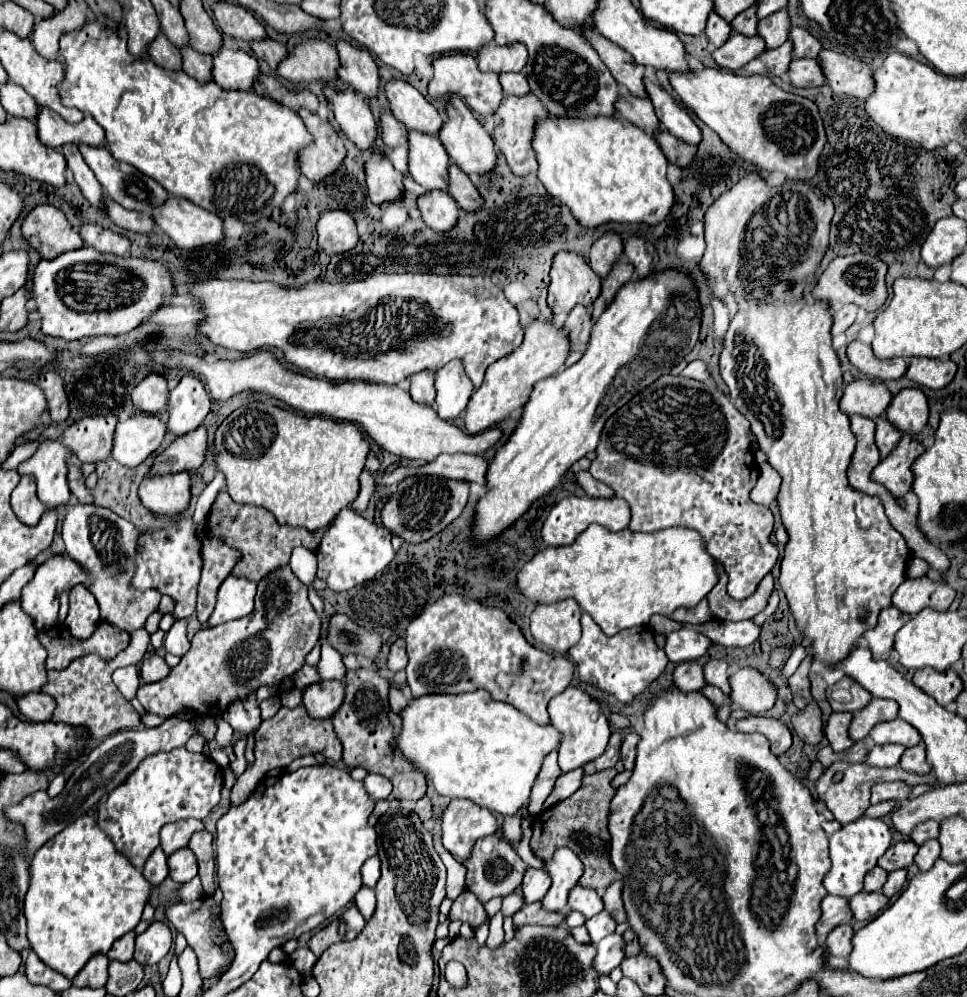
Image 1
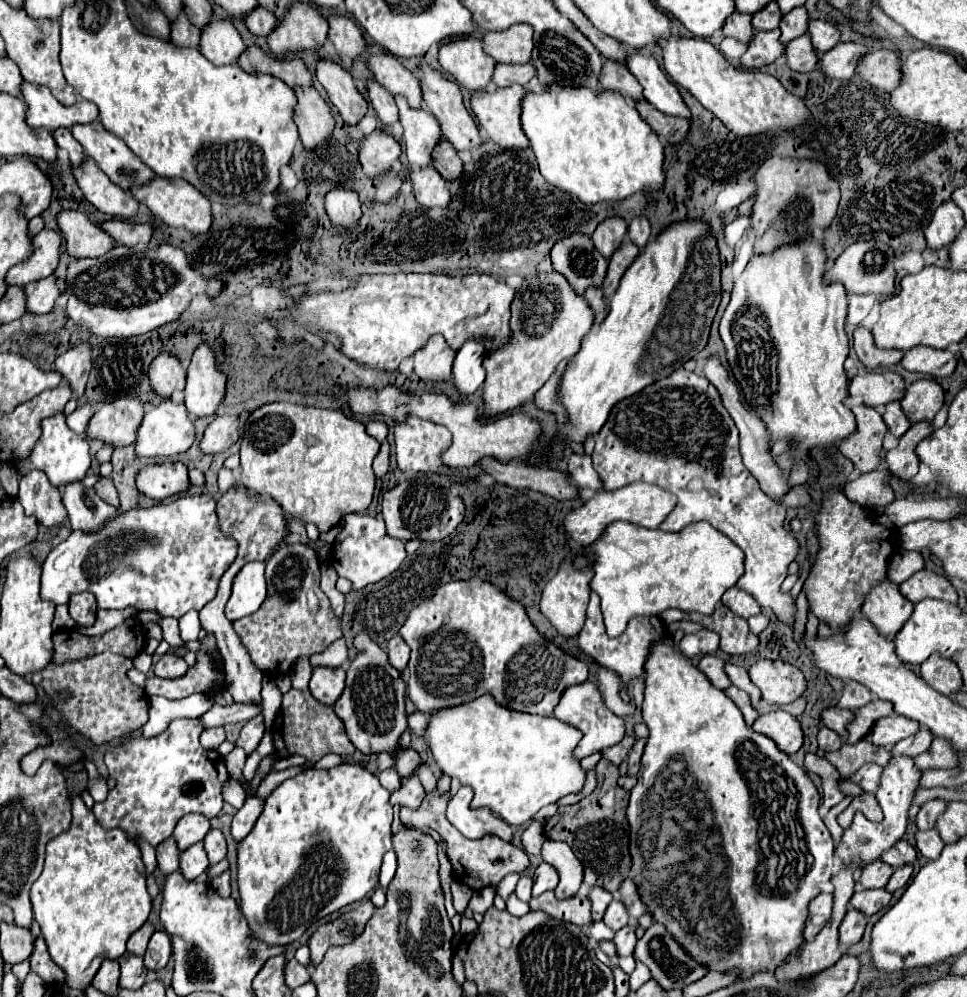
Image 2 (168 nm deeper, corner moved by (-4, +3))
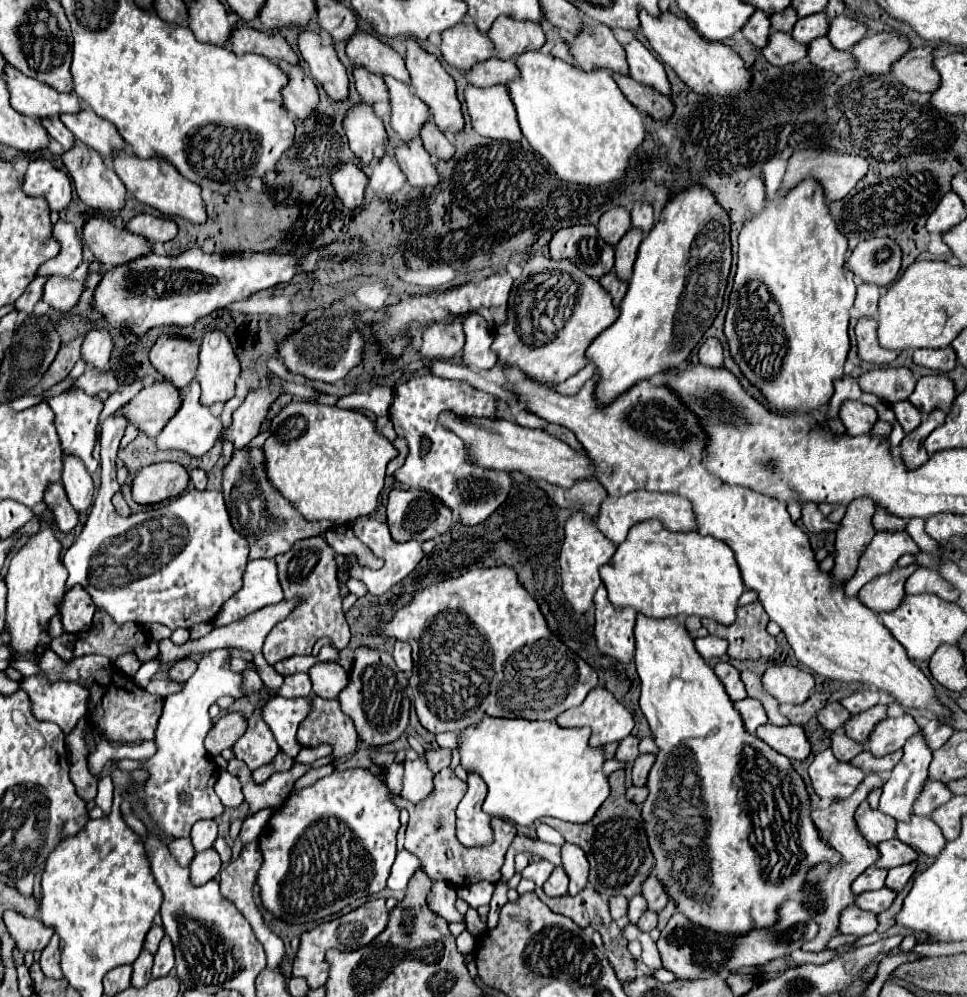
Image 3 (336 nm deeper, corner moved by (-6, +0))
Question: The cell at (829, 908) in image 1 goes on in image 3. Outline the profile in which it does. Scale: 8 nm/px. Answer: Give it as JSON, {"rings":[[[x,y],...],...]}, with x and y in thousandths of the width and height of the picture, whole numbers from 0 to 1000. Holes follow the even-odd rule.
{"rings":[[[817,902],[805,910],[805,926],[800,930],[780,932],[771,938],[738,938],[738,934],[730,934],[720,926],[714,926],[709,918],[695,918],[691,930],[685,934],[680,942],[680,952],[685,958],[685,966],[689,972],[701,978],[701,982],[732,982],[743,976],[751,976],[765,970],[784,970],[805,960],[817,958],[827,952],[834,944],[838,944],[846,934],[846,928],[834,916],[825,902]]]}

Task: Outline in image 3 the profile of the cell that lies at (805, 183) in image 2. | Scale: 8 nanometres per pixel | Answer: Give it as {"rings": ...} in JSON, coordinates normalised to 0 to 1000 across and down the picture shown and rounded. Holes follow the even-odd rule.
{"rings":[[[829,149],[829,151],[823,151],[817,157],[815,170],[813,170],[813,176],[811,176],[811,184],[809,184],[807,190],[815,192],[823,184],[827,184],[831,178],[842,178],[850,184],[852,194],[854,194],[854,202],[860,204],[860,202],[867,202],[867,200],[875,198],[877,192],[896,176],[896,172],[898,172],[898,163],[889,155],[867,153],[867,151],[860,151],[860,149],[854,149],[854,153],[848,153],[848,151],[842,151],[842,149]]]}

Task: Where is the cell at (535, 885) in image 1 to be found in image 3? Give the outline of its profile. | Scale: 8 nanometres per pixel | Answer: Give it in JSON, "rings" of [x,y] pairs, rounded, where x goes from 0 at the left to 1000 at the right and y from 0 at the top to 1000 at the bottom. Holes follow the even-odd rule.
{"rings":[[[575,870],[573,876],[569,878],[569,882],[563,886],[563,894],[565,898],[569,900],[579,900],[579,898],[585,898],[587,896],[587,878],[581,870]]]}

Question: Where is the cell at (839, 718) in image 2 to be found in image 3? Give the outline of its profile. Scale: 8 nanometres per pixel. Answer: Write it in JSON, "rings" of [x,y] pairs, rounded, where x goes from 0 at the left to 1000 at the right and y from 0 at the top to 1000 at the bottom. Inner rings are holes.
{"rings":[[[860,703],[860,705],[856,705],[852,711],[846,713],[846,725],[848,725],[852,731],[862,733],[862,735],[867,735],[877,721],[879,721],[879,715],[877,715],[867,703]]]}

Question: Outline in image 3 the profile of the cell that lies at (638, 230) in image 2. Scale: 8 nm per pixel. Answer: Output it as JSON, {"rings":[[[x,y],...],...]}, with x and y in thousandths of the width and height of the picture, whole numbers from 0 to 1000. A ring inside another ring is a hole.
{"rings":[[[660,202],[654,208],[654,228],[664,230],[666,234],[670,234],[676,226],[676,212],[674,206],[670,202]]]}

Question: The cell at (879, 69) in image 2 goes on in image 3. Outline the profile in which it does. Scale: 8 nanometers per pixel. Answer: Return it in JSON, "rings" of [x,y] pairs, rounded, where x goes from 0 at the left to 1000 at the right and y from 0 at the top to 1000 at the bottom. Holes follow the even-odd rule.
{"rings":[[[966,47],[941,49],[920,71],[937,87],[951,93],[966,93],[970,87],[970,71],[966,71]]]}

